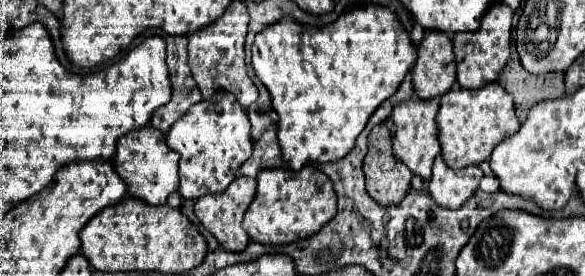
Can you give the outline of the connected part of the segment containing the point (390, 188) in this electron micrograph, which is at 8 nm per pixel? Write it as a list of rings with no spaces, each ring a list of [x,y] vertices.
[[[385,123],[373,127],[369,135],[369,153],[363,161],[367,193],[383,205],[395,205],[407,195],[413,173],[391,151],[391,133]]]

